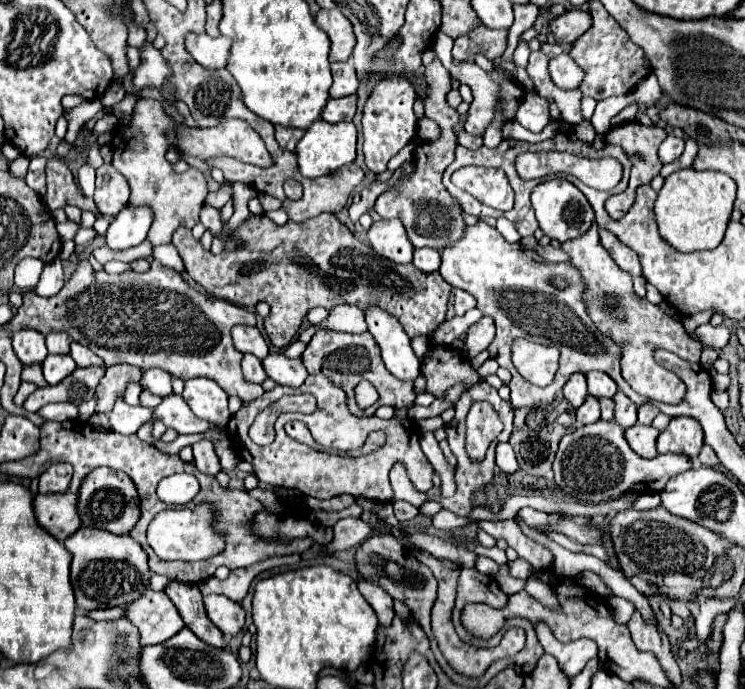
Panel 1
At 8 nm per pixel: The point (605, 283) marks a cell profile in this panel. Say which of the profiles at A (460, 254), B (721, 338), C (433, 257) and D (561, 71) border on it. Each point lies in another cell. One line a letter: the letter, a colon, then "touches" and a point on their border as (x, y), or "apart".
A: touches (601, 332)
B: touches (698, 340)
C: apart
D: apart

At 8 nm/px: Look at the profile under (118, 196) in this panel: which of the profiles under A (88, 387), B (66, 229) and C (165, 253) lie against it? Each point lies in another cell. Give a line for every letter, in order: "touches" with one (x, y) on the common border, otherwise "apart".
A: apart
B: apart
C: apart

